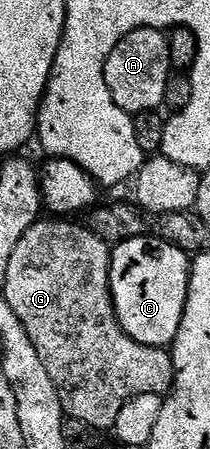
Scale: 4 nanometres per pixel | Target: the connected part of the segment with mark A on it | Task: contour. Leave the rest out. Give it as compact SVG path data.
M140 27L127 33L127 37L111 49L111 57L107 57L105 66L105 84L107 89L111 89L115 105L135 116L144 111L157 111L164 104L170 74L168 34L150 27Z

